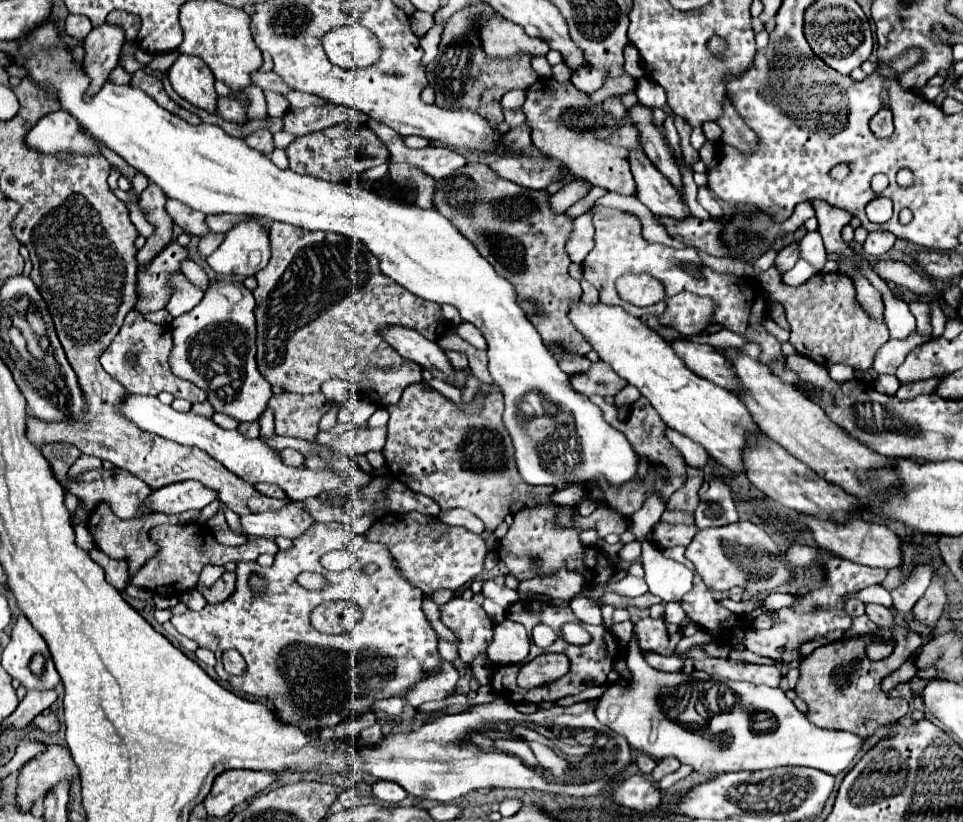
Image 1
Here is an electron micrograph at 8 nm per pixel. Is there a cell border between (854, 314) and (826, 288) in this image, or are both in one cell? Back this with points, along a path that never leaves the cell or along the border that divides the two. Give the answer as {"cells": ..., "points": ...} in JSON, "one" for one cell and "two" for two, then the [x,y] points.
{"cells":"one","points":[[846,304]]}

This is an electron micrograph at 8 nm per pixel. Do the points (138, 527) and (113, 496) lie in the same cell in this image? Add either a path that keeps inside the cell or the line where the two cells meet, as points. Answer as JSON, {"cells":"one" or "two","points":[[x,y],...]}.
{"cells":"two","points":[[89,515],[99,505],[106,503],[109,507],[111,507],[112,512],[114,512],[114,514],[118,516],[118,518],[130,519],[138,516]]}

